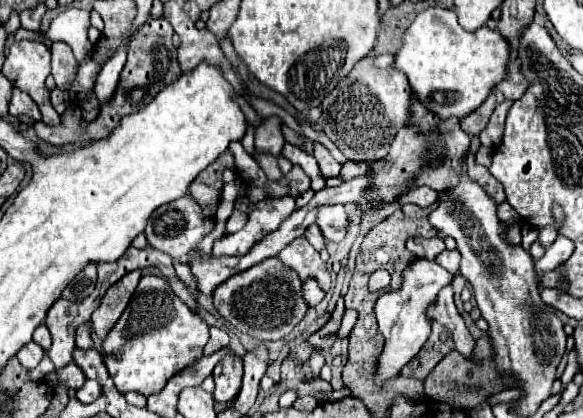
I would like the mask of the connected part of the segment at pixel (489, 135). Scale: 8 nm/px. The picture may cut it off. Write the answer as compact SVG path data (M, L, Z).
M503 101L495 107L487 127L483 129L483 133L479 133L481 145L485 145L487 149L495 149L495 145L499 145L499 141L503 139L503 125L505 125L505 115L511 109L513 101Z

